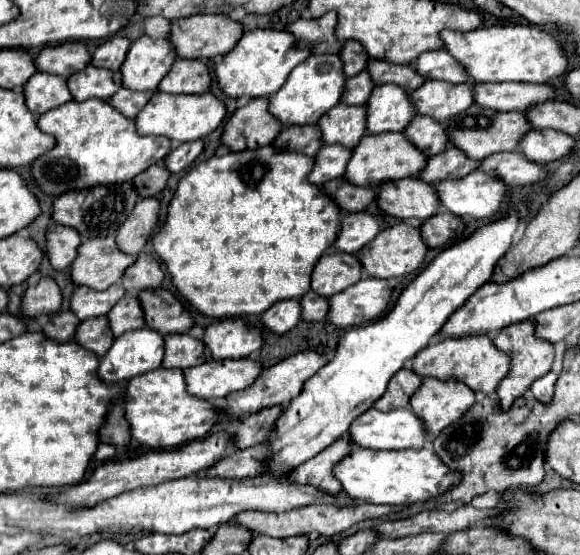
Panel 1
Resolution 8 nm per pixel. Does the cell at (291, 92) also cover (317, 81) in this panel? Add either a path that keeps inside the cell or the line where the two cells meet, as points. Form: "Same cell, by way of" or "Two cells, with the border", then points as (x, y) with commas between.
Same cell, by way of (293, 83)

